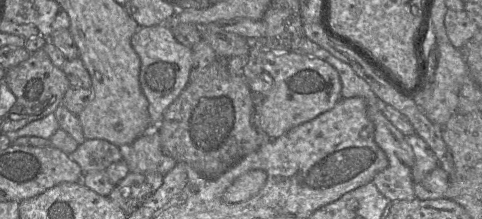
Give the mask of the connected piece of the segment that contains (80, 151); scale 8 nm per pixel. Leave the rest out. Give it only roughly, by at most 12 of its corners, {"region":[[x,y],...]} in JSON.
{"region":[[85,140],[69,155],[83,173],[105,171],[123,149]]}

